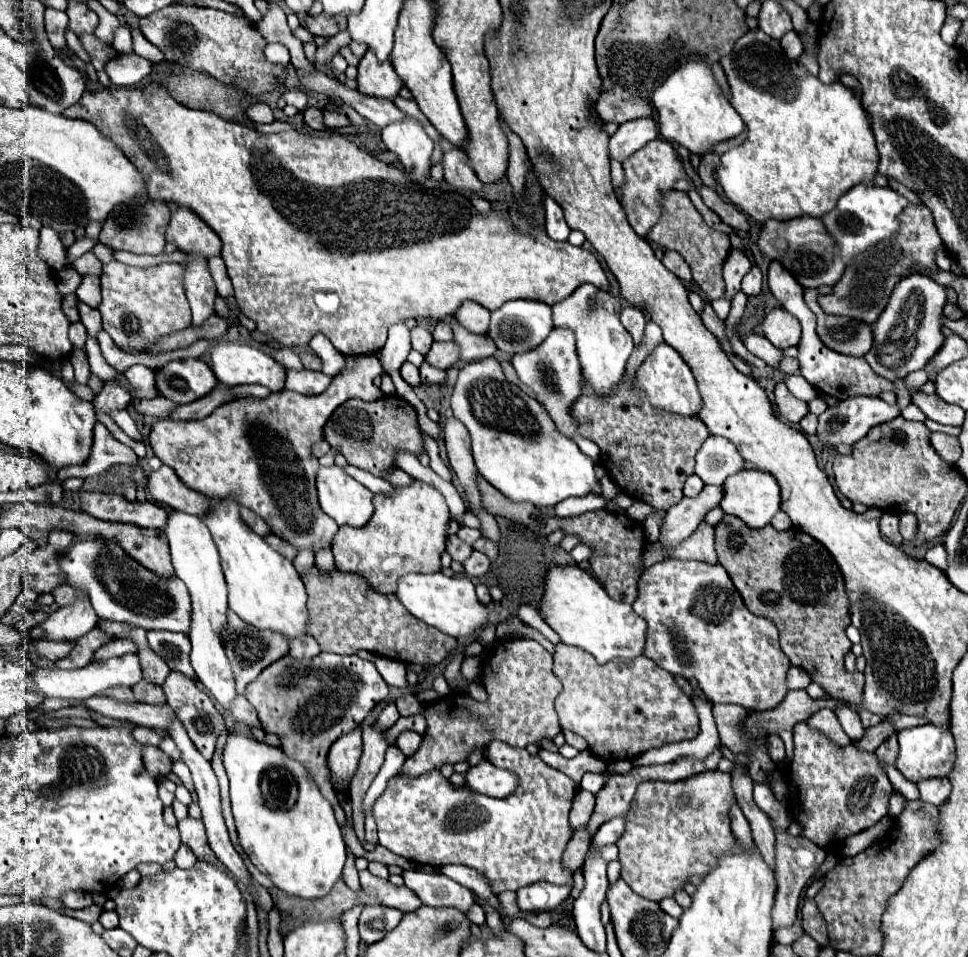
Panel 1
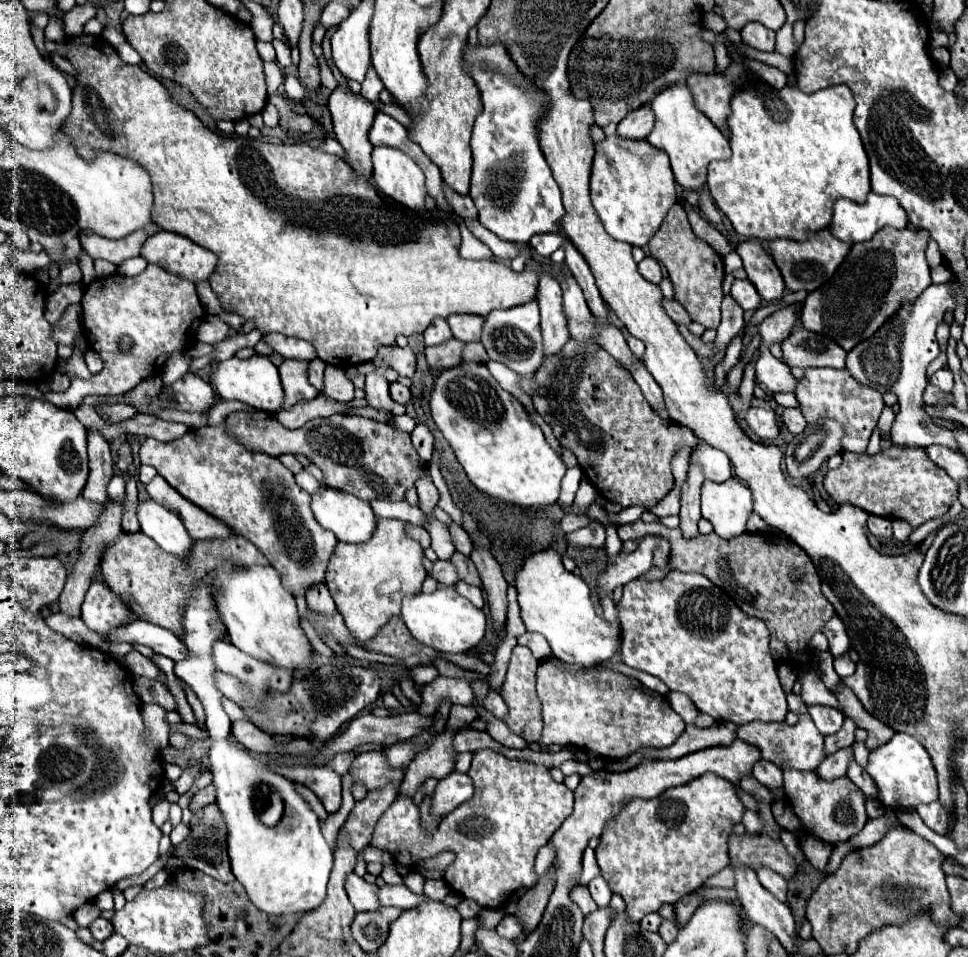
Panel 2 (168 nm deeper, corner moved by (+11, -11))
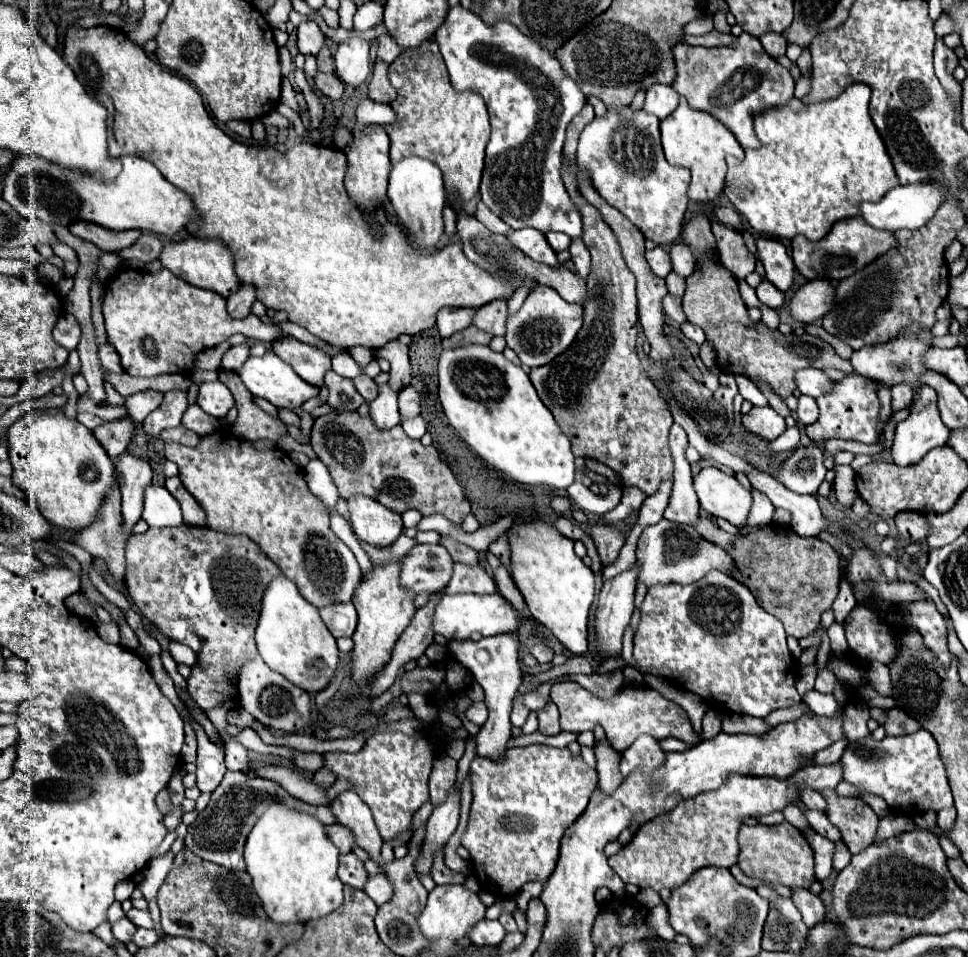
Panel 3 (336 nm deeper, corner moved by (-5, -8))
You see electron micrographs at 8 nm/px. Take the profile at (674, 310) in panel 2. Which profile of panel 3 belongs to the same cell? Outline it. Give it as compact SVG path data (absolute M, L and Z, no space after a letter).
M672 271L672 273L666 277L666 285L668 285L668 291L670 291L670 293L682 295L682 293L684 293L684 287L686 287L686 281L684 281L684 277L680 277L678 273Z

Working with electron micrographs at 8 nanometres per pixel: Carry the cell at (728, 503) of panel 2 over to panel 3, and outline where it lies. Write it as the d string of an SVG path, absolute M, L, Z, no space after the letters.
M704 467L694 477L694 489L700 507L712 517L722 517L736 527L746 523L752 507L752 493L746 491L736 477L726 475L718 467Z

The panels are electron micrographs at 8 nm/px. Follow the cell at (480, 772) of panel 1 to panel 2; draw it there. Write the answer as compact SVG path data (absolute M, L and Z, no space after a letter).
M452 772L450 776L442 778L432 796L432 814L444 818L456 806L464 804L474 796L474 784L468 774Z

